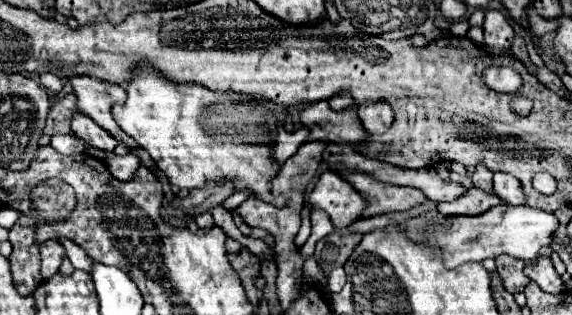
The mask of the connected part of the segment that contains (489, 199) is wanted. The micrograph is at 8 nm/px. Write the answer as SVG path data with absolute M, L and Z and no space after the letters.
M472 187L470 193L466 193L466 197L458 197L458 201L438 203L438 211L442 215L478 215L500 203L502 199L494 193L484 193L482 189Z

